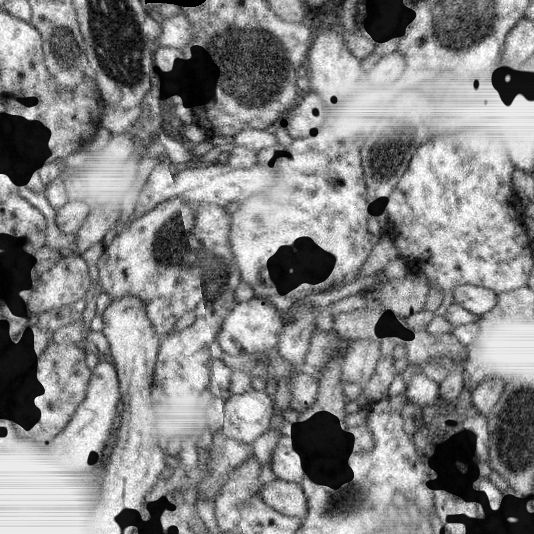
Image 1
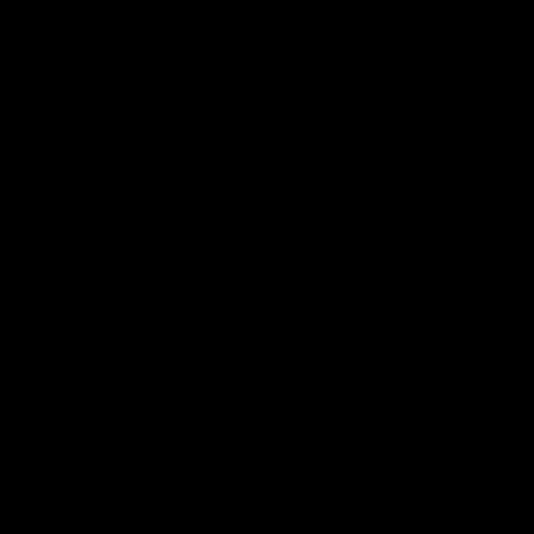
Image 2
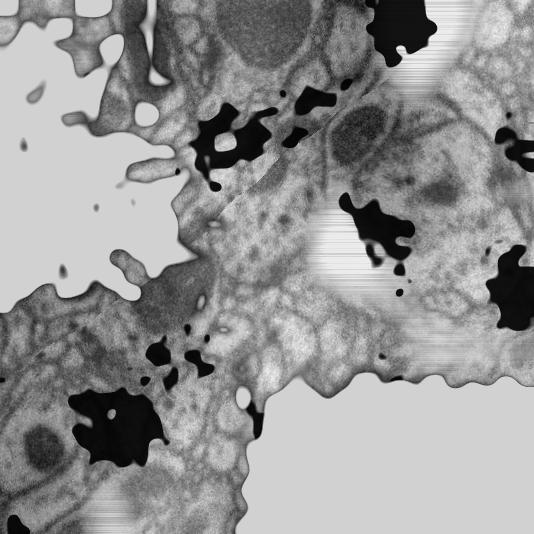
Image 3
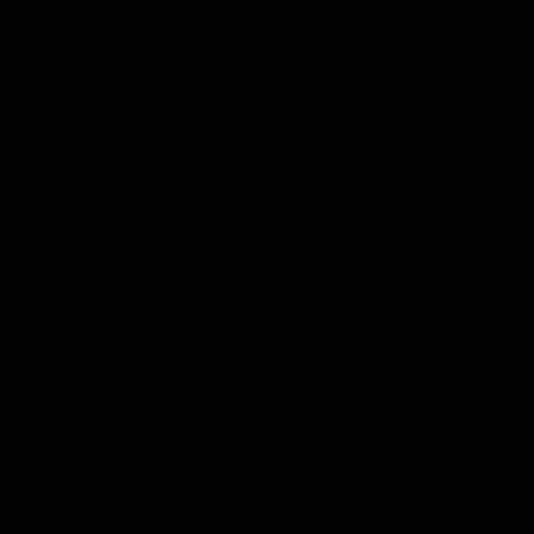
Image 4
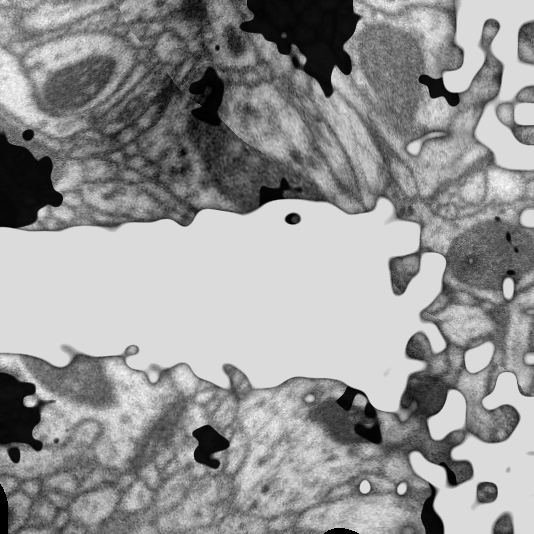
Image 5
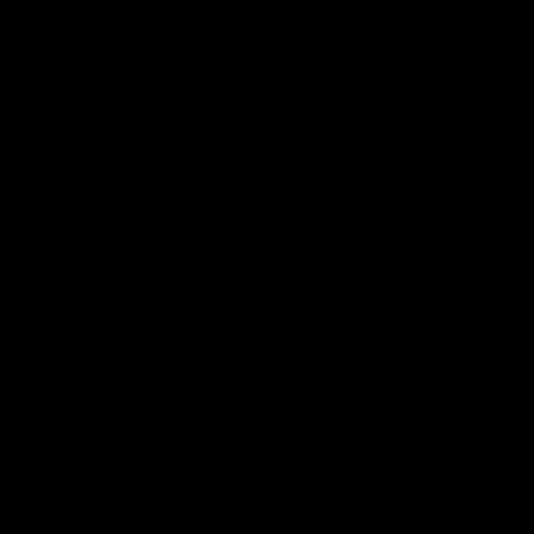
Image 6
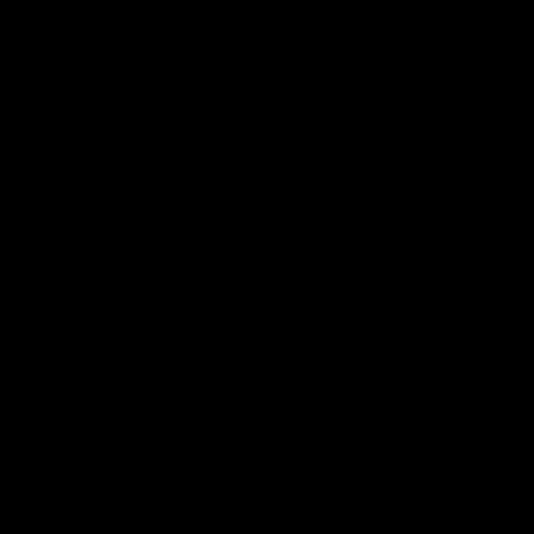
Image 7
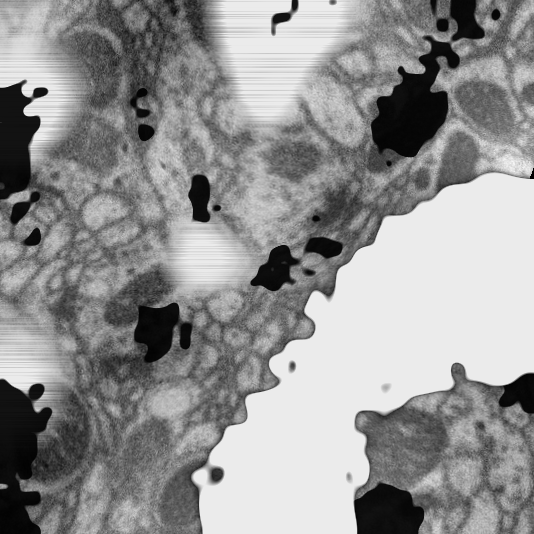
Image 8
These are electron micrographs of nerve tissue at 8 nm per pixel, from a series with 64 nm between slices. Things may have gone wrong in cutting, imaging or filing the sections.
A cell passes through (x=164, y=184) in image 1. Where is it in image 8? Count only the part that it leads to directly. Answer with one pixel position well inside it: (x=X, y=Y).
(x=117, y=234)

